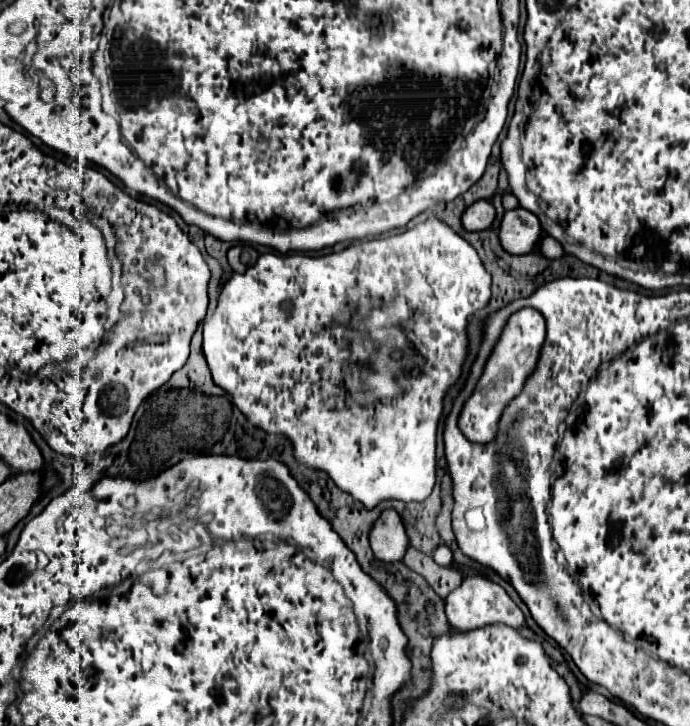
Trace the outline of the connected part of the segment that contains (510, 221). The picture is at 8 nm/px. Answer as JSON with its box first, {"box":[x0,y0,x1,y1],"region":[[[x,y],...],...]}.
{"box":[500,208,542,254],"region":[[[516,208],[504,214],[500,224],[500,242],[510,254],[530,254],[536,250],[542,238],[540,220],[524,210]]]}

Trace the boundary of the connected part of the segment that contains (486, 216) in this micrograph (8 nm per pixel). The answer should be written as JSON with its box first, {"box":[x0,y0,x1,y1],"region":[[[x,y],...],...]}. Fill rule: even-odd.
{"box":[462,200,496,232],"region":[[[478,200],[472,206],[468,206],[466,212],[462,214],[462,226],[470,232],[486,230],[492,226],[494,218],[496,218],[496,208],[488,200]]]}

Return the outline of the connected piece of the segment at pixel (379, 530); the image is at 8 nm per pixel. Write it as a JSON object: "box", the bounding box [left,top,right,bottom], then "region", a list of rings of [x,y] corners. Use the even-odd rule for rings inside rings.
{"box":[370,510,410,562],"region":[[[394,510],[382,512],[370,532],[370,546],[374,556],[382,562],[400,562],[404,558],[410,540],[400,516]]]}

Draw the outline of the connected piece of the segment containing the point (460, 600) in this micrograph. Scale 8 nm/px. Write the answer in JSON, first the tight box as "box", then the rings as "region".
{"box":[444,576,524,630],"region":[[[466,576],[464,582],[448,594],[448,598],[444,600],[446,604],[446,616],[452,628],[456,630],[474,630],[478,626],[486,626],[486,624],[494,624],[494,622],[502,622],[502,624],[510,624],[514,628],[522,628],[524,626],[524,614],[522,610],[516,606],[516,602],[506,594],[506,590],[496,584],[490,582],[482,576]]]}

